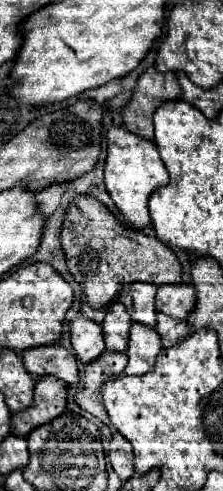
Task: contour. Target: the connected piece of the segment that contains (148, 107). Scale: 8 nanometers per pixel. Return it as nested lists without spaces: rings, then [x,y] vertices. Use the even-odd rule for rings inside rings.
[[[149,67],[133,89],[129,103],[121,109],[123,123],[135,135],[153,139],[153,113],[159,103],[167,99],[179,99],[181,87],[175,73],[159,73],[155,67]]]

